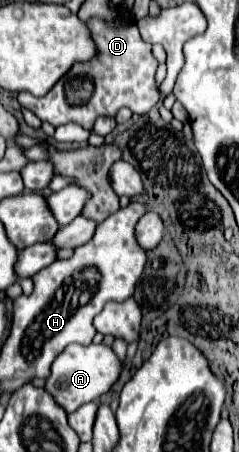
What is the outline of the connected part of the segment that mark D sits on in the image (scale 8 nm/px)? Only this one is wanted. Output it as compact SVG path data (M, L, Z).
M89 18L85 26L97 46L97 54L87 62L75 62L69 72L61 76L61 80L41 98L29 92L19 92L19 104L53 126L77 122L85 130L93 128L97 116L115 116L123 106L131 108L135 114L149 112L161 98L155 82L159 62L151 54L151 44L141 38L137 24L131 22L125 26L117 20L109 26L101 18Z

